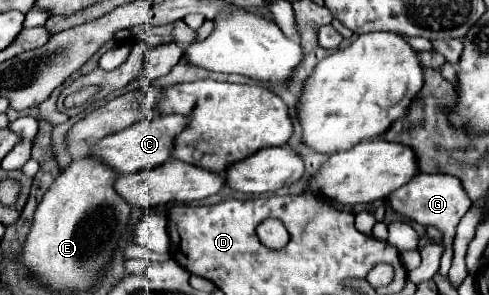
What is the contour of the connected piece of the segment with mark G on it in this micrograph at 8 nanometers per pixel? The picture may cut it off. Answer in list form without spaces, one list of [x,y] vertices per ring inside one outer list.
[[[420,173],[418,177],[414,177],[414,181],[406,183],[398,191],[394,191],[388,197],[388,203],[396,213],[406,215],[422,225],[434,225],[436,229],[442,231],[442,245],[446,245],[446,251],[442,255],[442,263],[440,263],[438,273],[442,277],[448,277],[448,269],[452,263],[452,241],[454,241],[456,225],[472,205],[460,179],[454,175],[448,175],[448,173]]]

